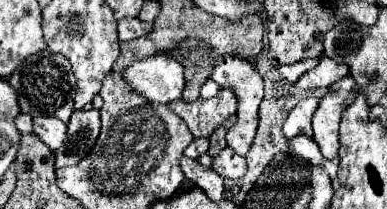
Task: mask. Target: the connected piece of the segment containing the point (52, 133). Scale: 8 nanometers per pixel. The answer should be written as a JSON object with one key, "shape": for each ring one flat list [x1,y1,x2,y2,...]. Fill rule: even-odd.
{"shape":[[33,117,33,127,37,137,51,149,57,151,65,143,65,133,67,133,67,123,55,117]]}

